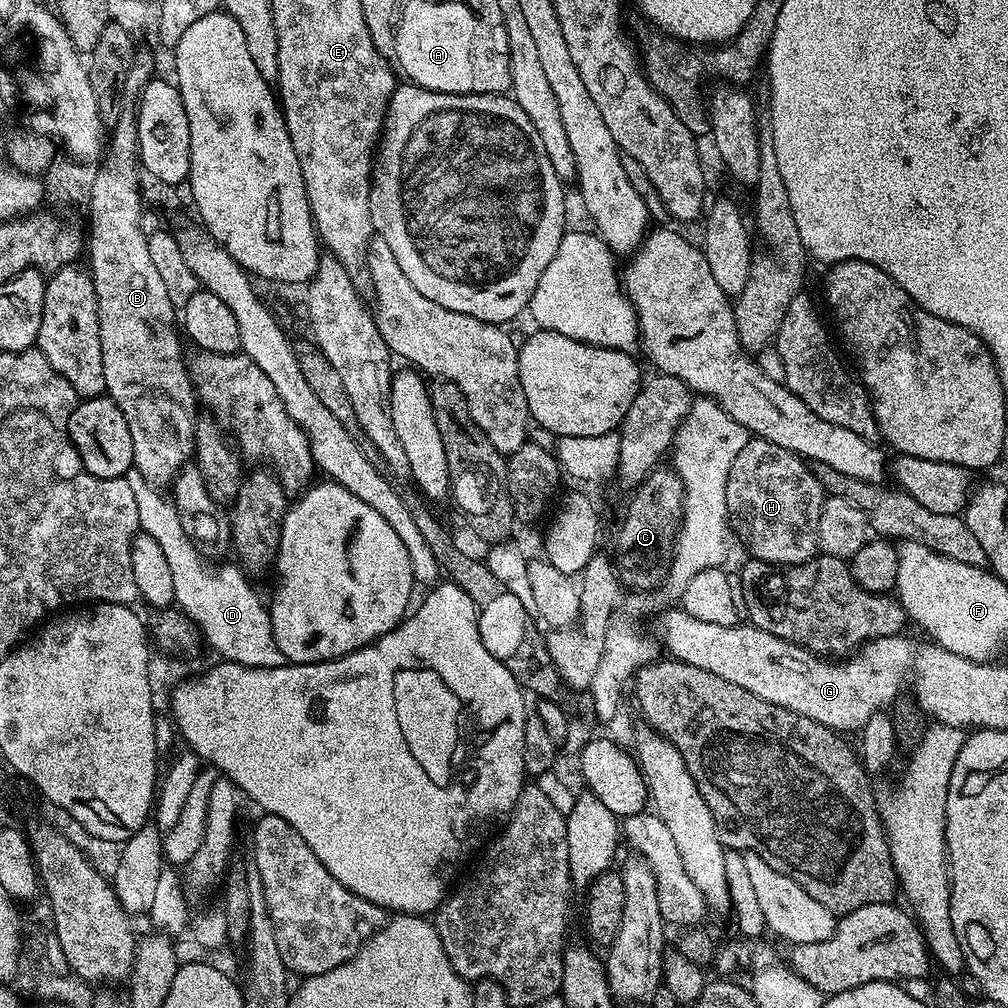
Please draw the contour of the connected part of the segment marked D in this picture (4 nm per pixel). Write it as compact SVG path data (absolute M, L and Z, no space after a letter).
M138 471L129 472L126 478L130 482L130 490L134 490L134 502L138 502L140 532L146 534L149 540L156 540L158 546L162 546L162 554L166 554L166 563L170 565L170 575L174 581L175 607L196 623L203 643L209 644L220 655L217 657L221 661L241 664L247 668L277 668L286 663L282 650L278 650L278 642L274 642L272 613L266 607L265 601L263 604L256 597L255 590L248 585L249 577L235 563L232 565L226 562L221 566L213 566L200 556L190 542L190 538L186 538L186 530L182 530L182 522L176 513L176 505L171 499L165 493L164 496L160 493L163 491L147 484Z

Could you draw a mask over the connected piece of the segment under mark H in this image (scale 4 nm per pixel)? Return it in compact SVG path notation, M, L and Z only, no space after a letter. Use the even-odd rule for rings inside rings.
M749 438L738 458L734 458L734 466L730 466L730 478L726 478L728 527L735 539L737 536L748 547L747 555L751 559L767 564L801 564L817 555L818 518L822 518L825 499L824 487L812 472L809 461L782 446L774 446L769 440Z

